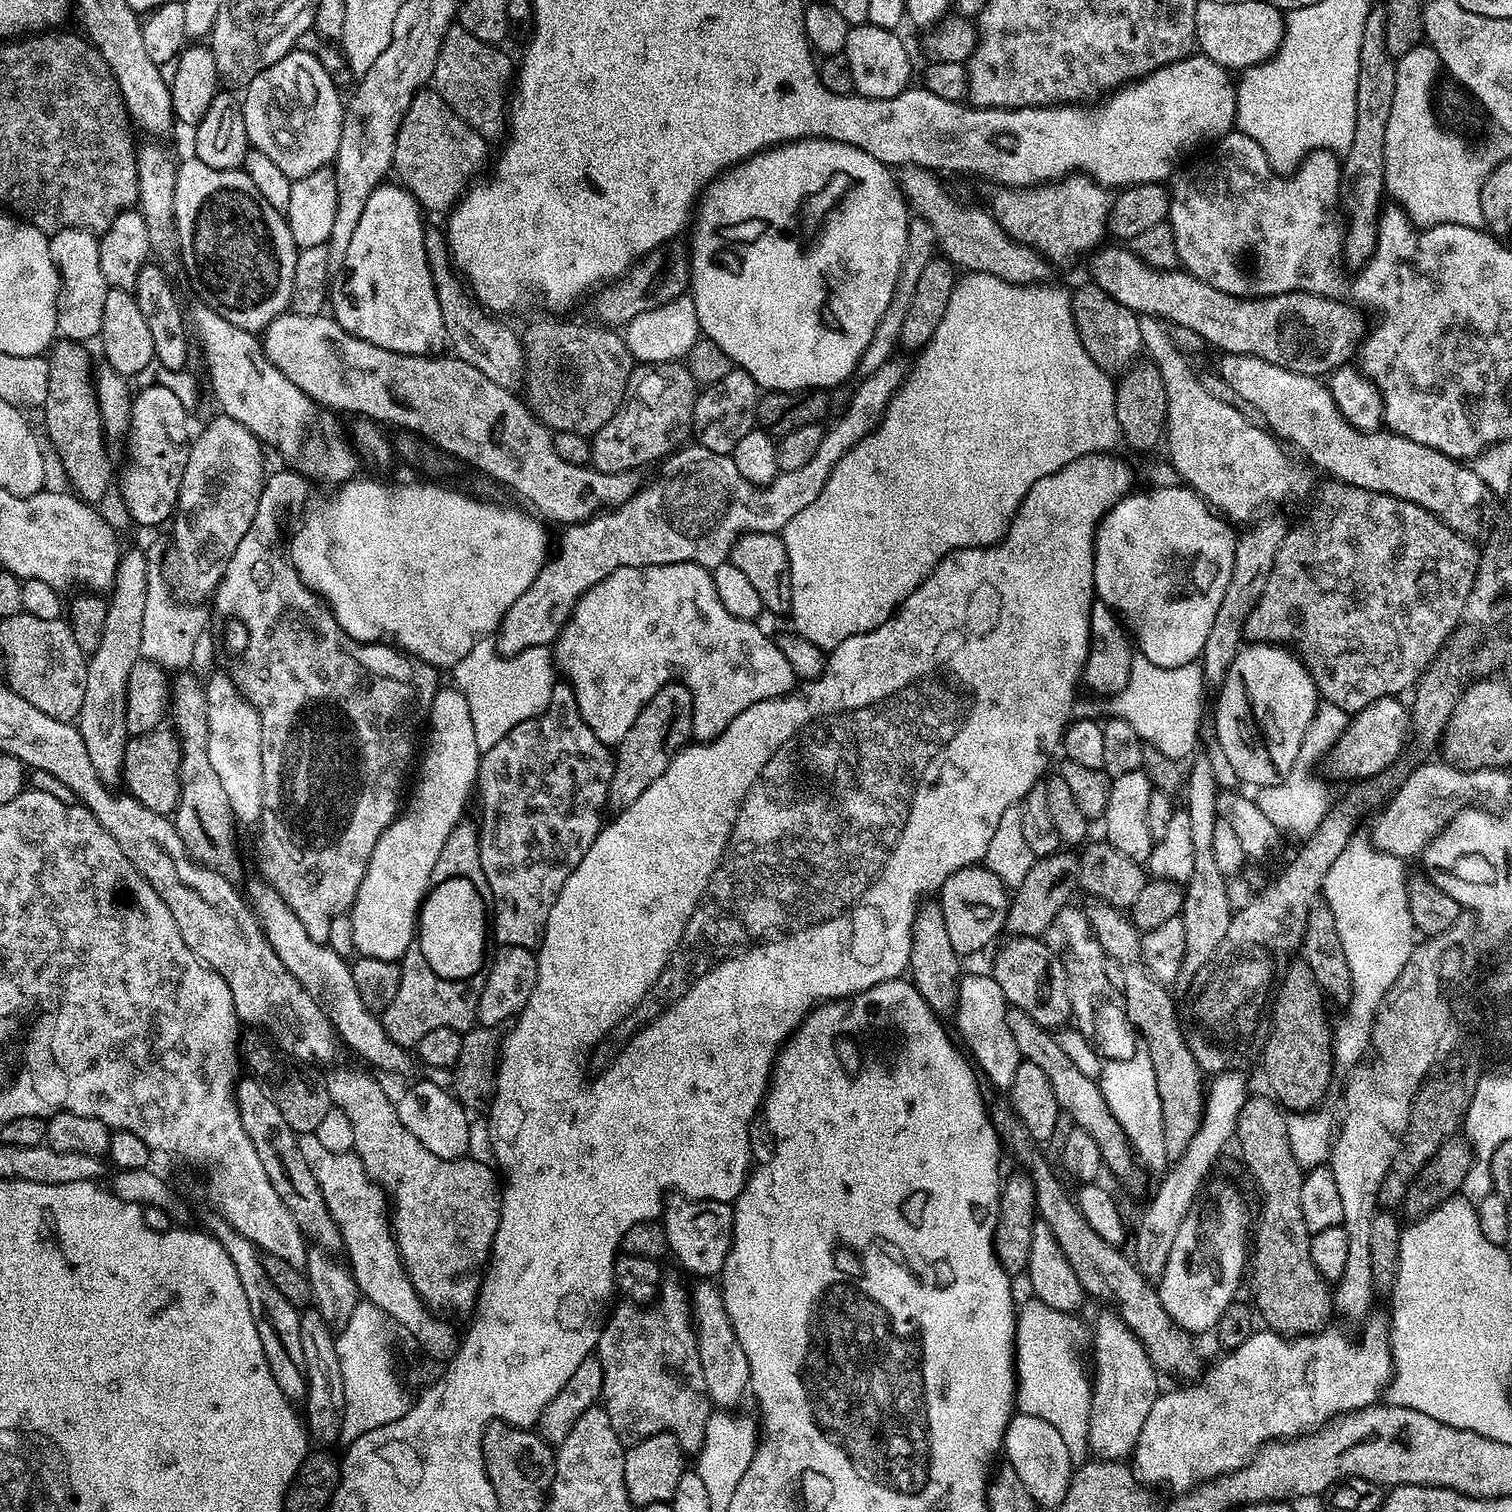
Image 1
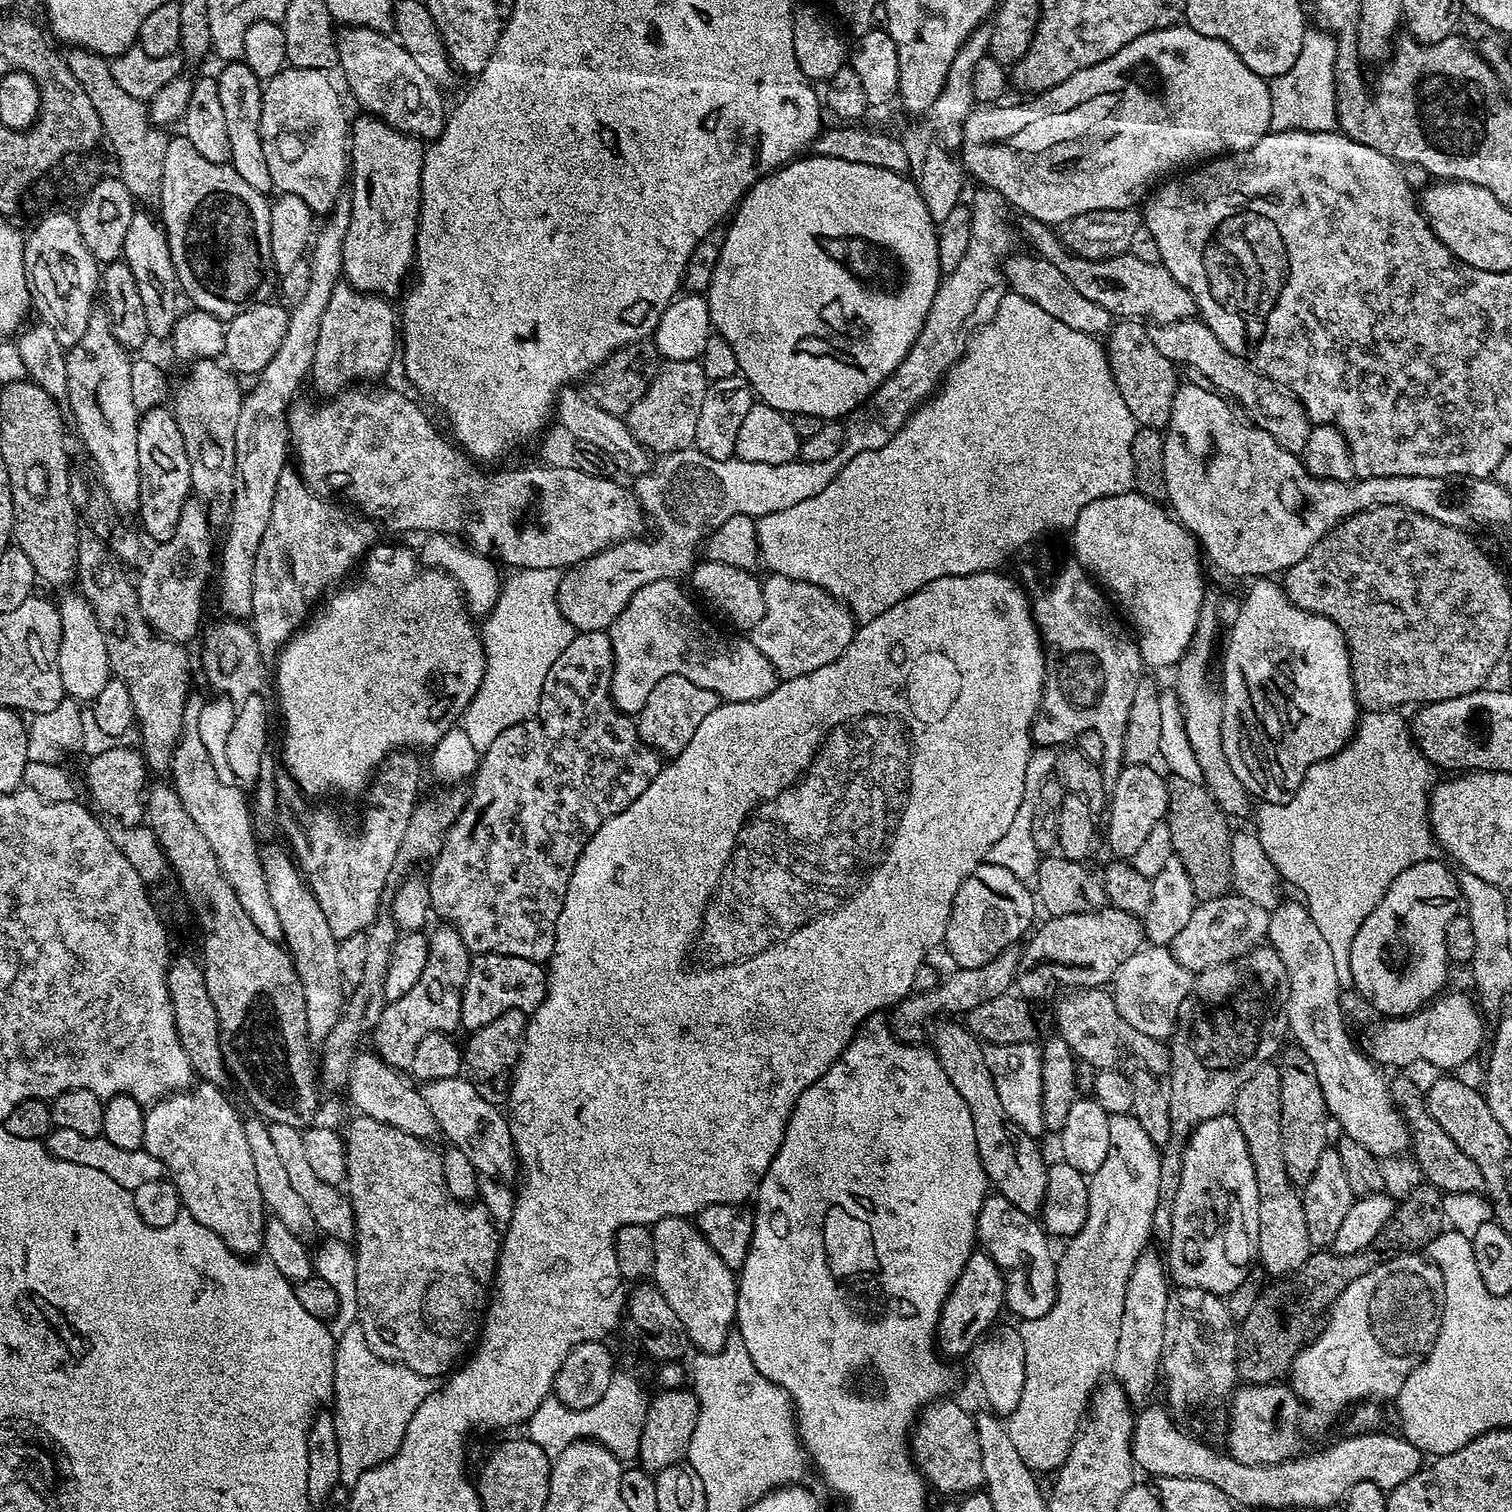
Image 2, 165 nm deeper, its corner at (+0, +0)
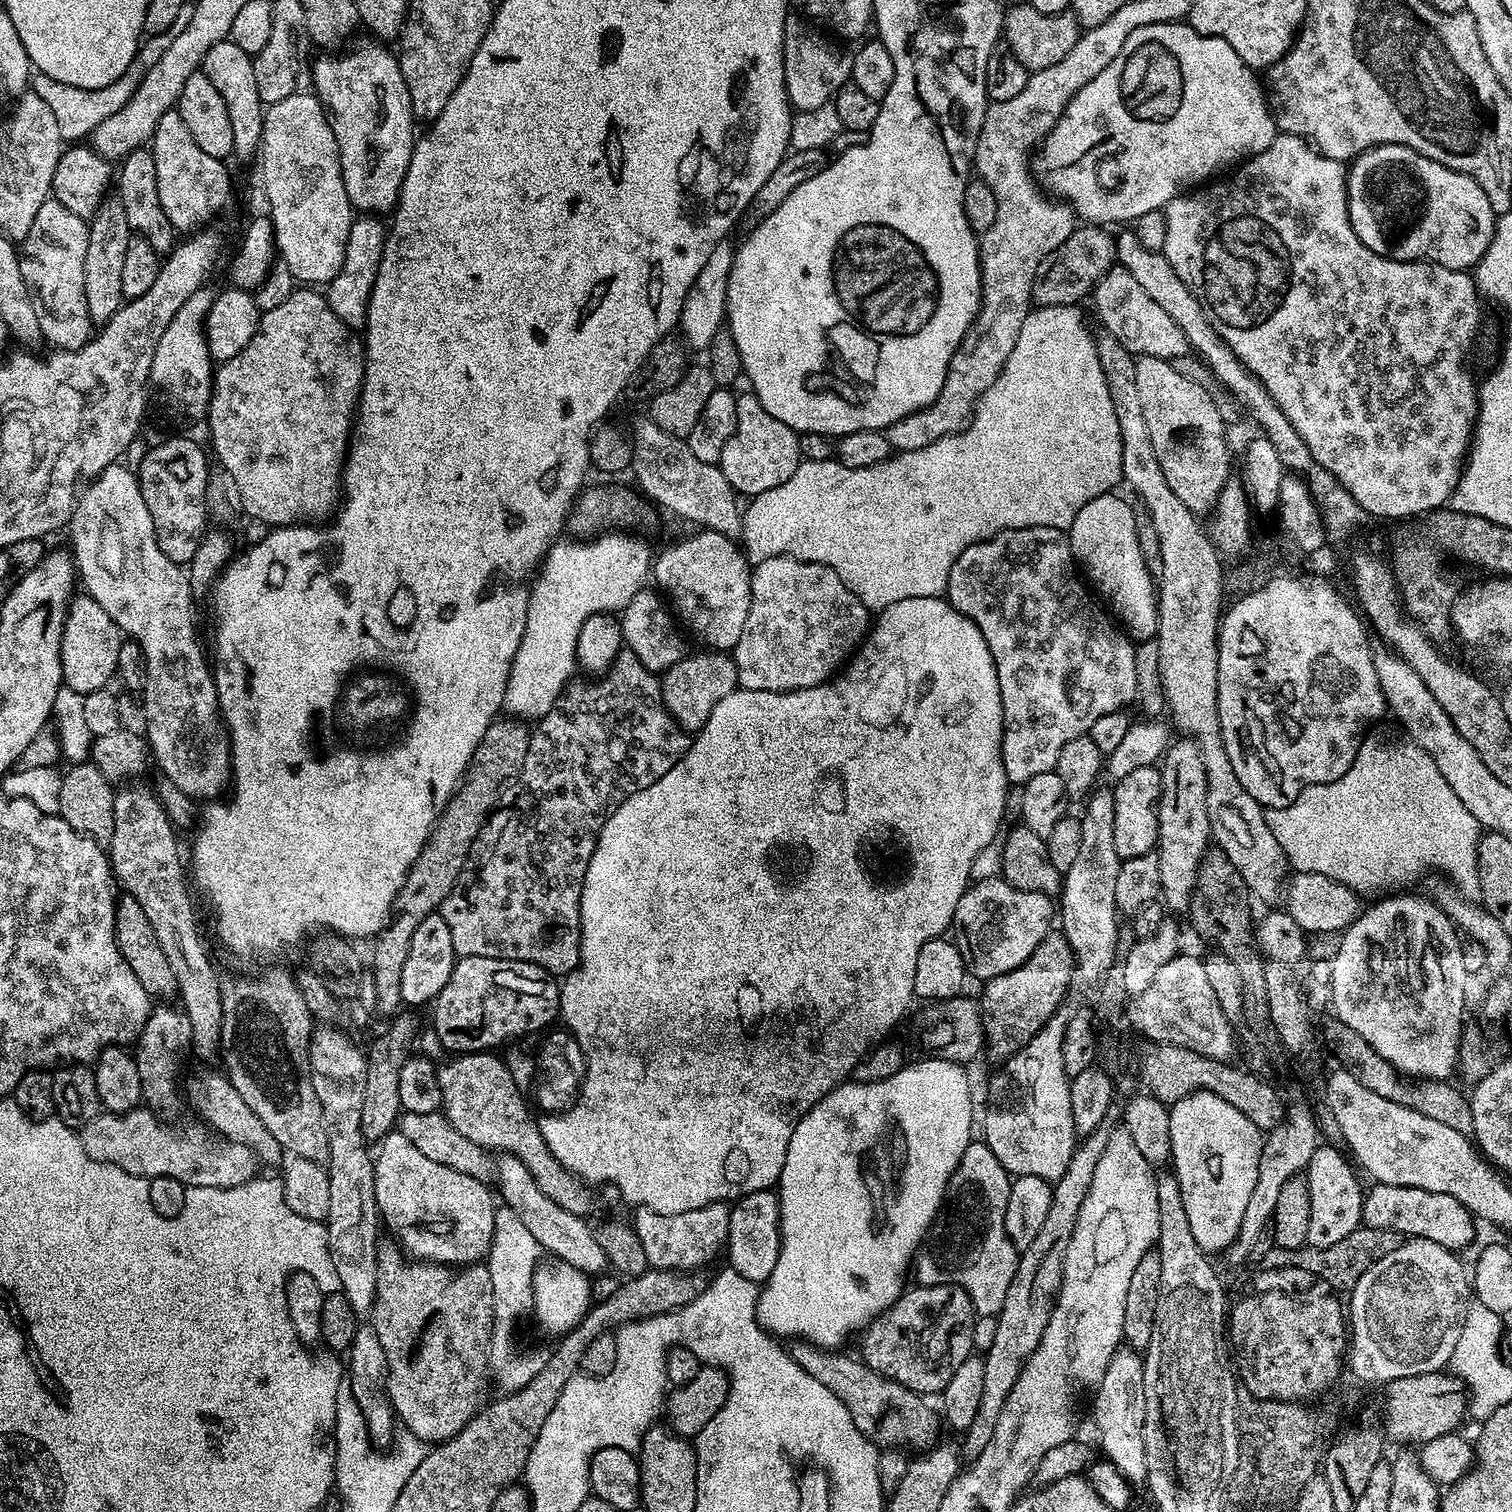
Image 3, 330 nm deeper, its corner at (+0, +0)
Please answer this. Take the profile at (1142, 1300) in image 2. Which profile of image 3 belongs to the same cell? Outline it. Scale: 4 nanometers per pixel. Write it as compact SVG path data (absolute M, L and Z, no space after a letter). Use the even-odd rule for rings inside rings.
M1128 1346L1118 1348L1111 1358L1106 1374L1098 1382L1098 1395L1094 1398L1094 1422L1102 1442L1103 1455L1129 1480L1129 1483L1140 1484L1147 1481L1145 1450L1145 1372L1143 1357Z

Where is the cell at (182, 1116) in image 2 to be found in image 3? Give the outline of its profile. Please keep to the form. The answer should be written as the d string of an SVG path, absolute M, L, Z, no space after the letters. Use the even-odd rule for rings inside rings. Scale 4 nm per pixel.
M160 1002L153 1007L146 1026L134 1044L134 1055L138 1066L138 1078L144 1087L143 1103L157 1114L165 1114L180 1104L180 1092L176 1089L176 1075L180 1072L180 1055L189 1051L192 1043L190 1018L186 1018L183 1007L171 1008L171 1003Z

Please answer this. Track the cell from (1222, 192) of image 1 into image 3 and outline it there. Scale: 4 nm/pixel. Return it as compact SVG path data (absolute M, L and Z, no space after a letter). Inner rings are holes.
M1276 135L1262 154L1243 161L1233 172L1236 173L1229 180L1217 179L1207 186L1175 196L1162 210L1166 218L1163 254L1170 266L1174 266L1174 274L1178 274L1194 298L1198 298L1206 318L1210 318L1210 326L1214 326L1226 346L1230 346L1230 350L1260 379L1270 398L1278 402L1282 414L1286 414L1294 430L1302 434L1302 442L1310 446L1310 454L1314 454L1316 461L1326 466L1326 470L1330 470L1330 474L1354 494L1354 502L1358 502L1362 510L1374 518L1400 520L1403 516L1423 517L1443 509L1451 501L1452 492L1460 481L1472 433L1476 431L1476 412L1480 408L1474 380L1472 384L1472 376L1464 365L1464 359L1480 332L1482 297L1476 291L1475 279L1467 271L1452 272L1441 264L1431 264L1429 260L1389 260L1386 256L1374 254L1374 250L1363 244L1350 226L1345 165L1320 155L1302 136Z

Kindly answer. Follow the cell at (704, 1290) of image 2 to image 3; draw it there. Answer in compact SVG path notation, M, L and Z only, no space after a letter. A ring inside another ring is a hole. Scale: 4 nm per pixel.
M727 1203L702 1206L698 1210L686 1210L686 1214L658 1214L649 1208L636 1208L634 1227L638 1238L642 1238L642 1247L646 1249L646 1258L649 1265L654 1268L670 1268L673 1272L691 1272L703 1269L707 1260L716 1256L716 1251L721 1251L722 1245L728 1239L728 1209Z

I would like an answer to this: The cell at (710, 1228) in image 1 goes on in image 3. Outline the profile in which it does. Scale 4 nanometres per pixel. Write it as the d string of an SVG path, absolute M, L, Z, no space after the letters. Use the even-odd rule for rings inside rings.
M758 1190L739 1197L728 1209L727 1267L738 1270L742 1278L750 1278L757 1286L774 1274L780 1253L780 1198L775 1191Z

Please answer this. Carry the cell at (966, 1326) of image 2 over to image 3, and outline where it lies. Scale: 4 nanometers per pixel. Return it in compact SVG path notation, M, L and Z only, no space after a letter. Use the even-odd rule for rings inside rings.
M957 1284L909 1287L890 1307L859 1333L859 1359L881 1375L921 1394L943 1393L954 1370L973 1351L972 1335L977 1319L970 1294Z

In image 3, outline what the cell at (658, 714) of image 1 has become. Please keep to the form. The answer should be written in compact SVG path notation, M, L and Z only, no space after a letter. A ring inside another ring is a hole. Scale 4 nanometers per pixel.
M700 650L686 654L668 671L663 673L660 685L662 686L662 698L670 715L679 722L681 728L689 734L699 732L700 727L710 718L714 706L726 698L726 694L736 691L738 687L738 670L736 662L731 655L724 650Z

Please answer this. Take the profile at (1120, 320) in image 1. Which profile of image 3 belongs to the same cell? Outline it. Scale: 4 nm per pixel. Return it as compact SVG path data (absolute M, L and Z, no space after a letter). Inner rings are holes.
M1141 356L1136 361L1136 376L1142 414L1150 430L1150 446L1154 446L1154 458L1158 458L1166 482L1170 482L1170 490L1191 512L1211 513L1220 491L1230 480L1228 440L1224 437L1226 427L1221 415L1206 390L1178 374L1169 361Z

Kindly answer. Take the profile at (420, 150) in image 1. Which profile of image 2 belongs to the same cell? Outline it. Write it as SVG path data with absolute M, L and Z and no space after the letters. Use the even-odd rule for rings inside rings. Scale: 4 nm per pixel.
M341 27L336 37L336 59L339 71L344 71L344 80L348 83L353 98L364 107L361 109L367 115L376 116L397 128L399 132L407 132L409 136L417 137L424 142L431 142L442 134L446 107L444 108L444 96L440 93L443 92L441 85L426 78L418 62L414 62L414 58L406 54L399 40L393 38L387 31L378 28Z

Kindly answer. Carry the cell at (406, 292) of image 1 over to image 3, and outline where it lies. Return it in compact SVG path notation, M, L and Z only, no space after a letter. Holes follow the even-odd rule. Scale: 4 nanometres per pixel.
M371 42L372 44L360 44L353 52L348 52L345 56L332 56L336 54L320 54L315 57L312 65L312 88L314 94L319 100L324 102L324 110L328 113L332 129L334 130L334 138L338 142L338 150L340 151L340 165L342 166L342 182L346 186L346 194L350 198L353 209L360 214L388 214L395 209L398 198L400 197L400 187L406 178L406 170L410 166L410 158L412 157L412 148L416 145L418 139L417 121L412 114L410 106L410 90L406 90L406 82L400 73L400 61L395 55L392 56L387 52L385 45L380 42Z

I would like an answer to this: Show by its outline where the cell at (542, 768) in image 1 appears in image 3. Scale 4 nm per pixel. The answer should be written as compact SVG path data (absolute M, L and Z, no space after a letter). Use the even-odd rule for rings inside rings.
M627 646L621 647L616 659L608 665L606 671L599 678L573 678L568 681L560 692L560 697L554 702L554 706L545 716L539 717L537 728L531 729L528 738L528 749L524 765L516 773L514 779L500 793L499 801L495 808L488 813L487 820L480 827L478 838L468 851L466 862L458 874L458 882L454 882L454 890L450 890L448 897L440 903L439 914L450 926L450 938L454 938L454 950L457 957L477 956L478 958L502 958L503 960L517 960L518 962L530 962L544 968L557 978L563 978L572 972L580 964L580 899L582 898L582 886L586 878L586 866L590 866L590 858L594 854L594 846L600 837L602 826L607 822L608 815L617 808L628 796L635 792L641 792L662 774L670 771L675 764L688 752L690 743L689 733L681 728L666 710L662 698L661 677L655 672L646 670L642 662L638 660L638 654Z

